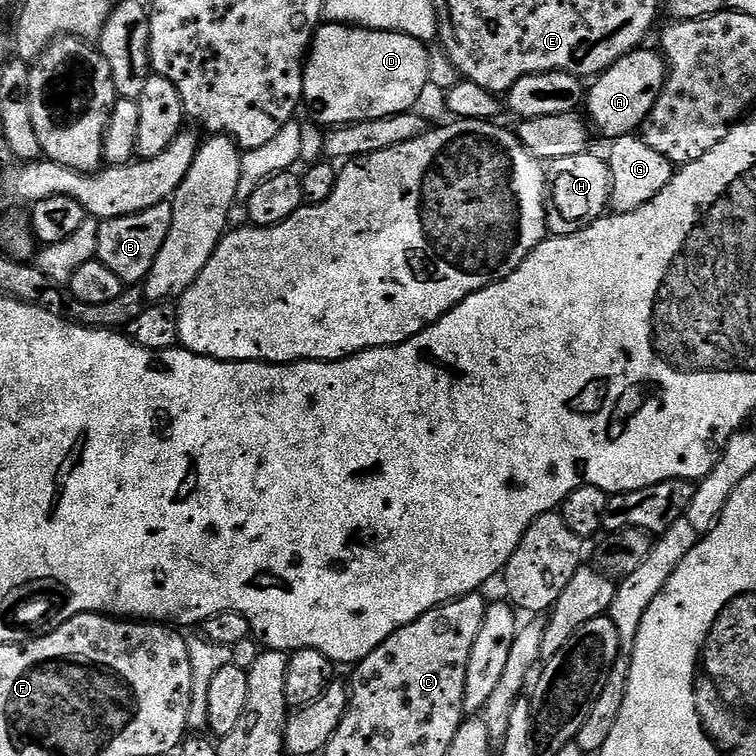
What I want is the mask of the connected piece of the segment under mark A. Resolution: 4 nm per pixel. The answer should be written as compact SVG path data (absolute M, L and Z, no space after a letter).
M641 46L618 58L614 66L591 81L592 88L590 84L586 92L586 116L591 127L608 136L609 141L614 141L619 136L633 135L643 125L658 94L664 88L664 79L668 77L666 60L659 51L656 52L651 52L648 46Z

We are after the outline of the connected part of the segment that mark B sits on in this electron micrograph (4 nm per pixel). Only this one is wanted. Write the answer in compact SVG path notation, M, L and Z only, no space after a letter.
M171 203L150 206L150 210L142 210L138 214L100 221L96 259L102 262L102 266L114 270L126 286L143 285L154 266L154 258L158 258L158 250L162 250L162 242L166 242L166 234L170 234L171 221Z

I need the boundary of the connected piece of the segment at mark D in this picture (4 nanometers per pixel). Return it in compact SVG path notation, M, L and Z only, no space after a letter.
M331 22L321 23L316 30L316 37L312 39L312 47L308 50L308 59L304 62L304 98L306 108L312 111L312 116L323 126L339 126L342 124L353 124L363 120L385 120L387 116L400 116L403 112L411 112L417 106L420 95L424 88L429 87L428 81L428 47L429 45L418 38L410 38L401 32L379 32L373 28L358 28L351 24L334 24Z

